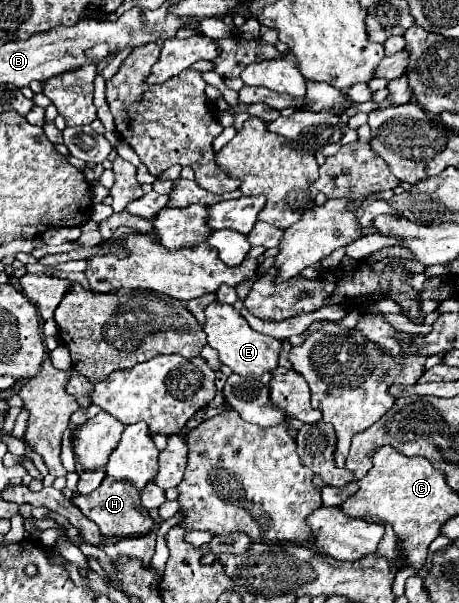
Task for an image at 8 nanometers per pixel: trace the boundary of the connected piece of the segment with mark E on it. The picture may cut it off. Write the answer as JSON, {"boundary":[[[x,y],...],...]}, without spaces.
{"boundary":[[[215,301],[205,307],[205,317],[207,323],[203,325],[203,331],[207,333],[207,343],[219,353],[219,361],[227,365],[233,373],[253,377],[255,381],[269,385],[269,381],[273,379],[273,369],[277,369],[279,365],[281,341],[251,329],[249,323],[231,305],[221,305]]]}

